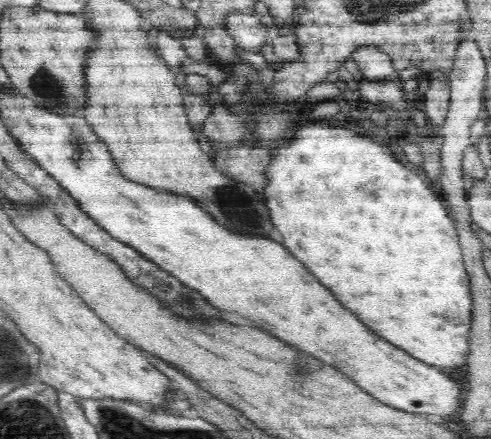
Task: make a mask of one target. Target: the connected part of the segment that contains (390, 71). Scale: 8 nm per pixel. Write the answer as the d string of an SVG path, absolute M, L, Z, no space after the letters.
M374 44L359 46L352 52L351 58L357 63L362 76L368 81L383 81L390 76L399 76L399 79L405 81L423 76L420 74L420 69L416 67L395 70L391 58Z

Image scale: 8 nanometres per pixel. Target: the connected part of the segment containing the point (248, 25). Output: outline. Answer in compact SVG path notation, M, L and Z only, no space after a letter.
M230 11L223 16L223 28L239 48L248 52L260 53L262 46L273 44L277 37L271 27L260 23L258 15L246 11Z

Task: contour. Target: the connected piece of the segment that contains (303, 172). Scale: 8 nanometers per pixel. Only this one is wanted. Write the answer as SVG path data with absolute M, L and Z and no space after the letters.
M310 124L300 128L296 134L292 134L292 140L288 140L284 146L278 146L278 152L269 160L265 172L264 198L265 208L272 218L272 224L277 232L284 236L284 246L292 250L292 254L312 270L312 274L327 288L332 291L336 300L347 310L350 310L369 330L378 334L385 341L404 350L406 354L425 362L430 366L450 371L466 364L466 358L470 353L470 332L472 329L472 293L470 293L470 279L465 269L463 254L450 215L446 216L446 208L442 206L440 195L434 194L426 182L410 172L406 166L396 162L392 154L374 142L368 136L358 136L352 130L346 128L334 128L334 126L322 126L322 124Z

